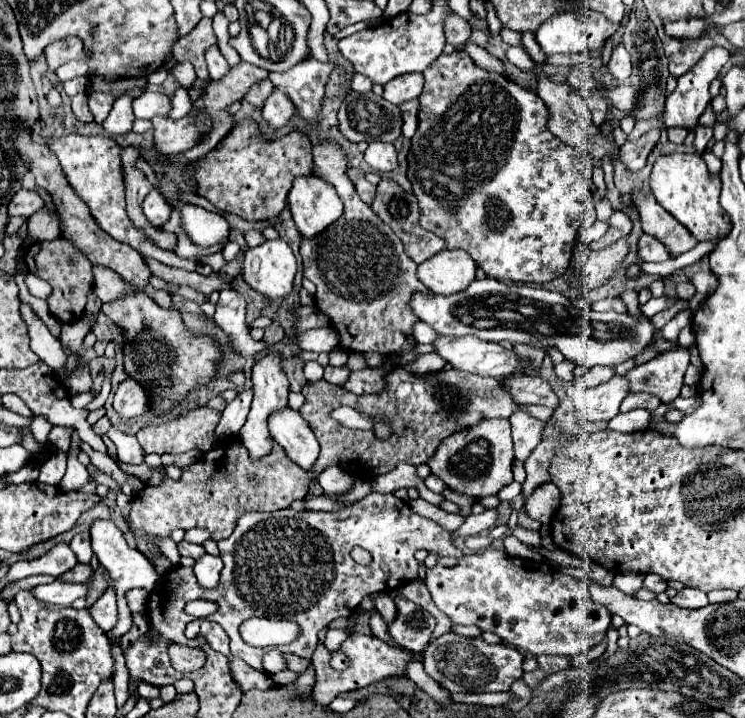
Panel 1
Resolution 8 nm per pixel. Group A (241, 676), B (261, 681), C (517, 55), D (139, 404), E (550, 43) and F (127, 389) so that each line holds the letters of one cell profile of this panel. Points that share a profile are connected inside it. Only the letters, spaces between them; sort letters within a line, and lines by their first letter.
A B
C
D F
E

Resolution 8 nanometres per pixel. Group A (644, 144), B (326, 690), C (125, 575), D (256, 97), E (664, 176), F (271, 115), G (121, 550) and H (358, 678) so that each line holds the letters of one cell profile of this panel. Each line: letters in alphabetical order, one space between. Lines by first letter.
A
B H
C G
D
E
F

